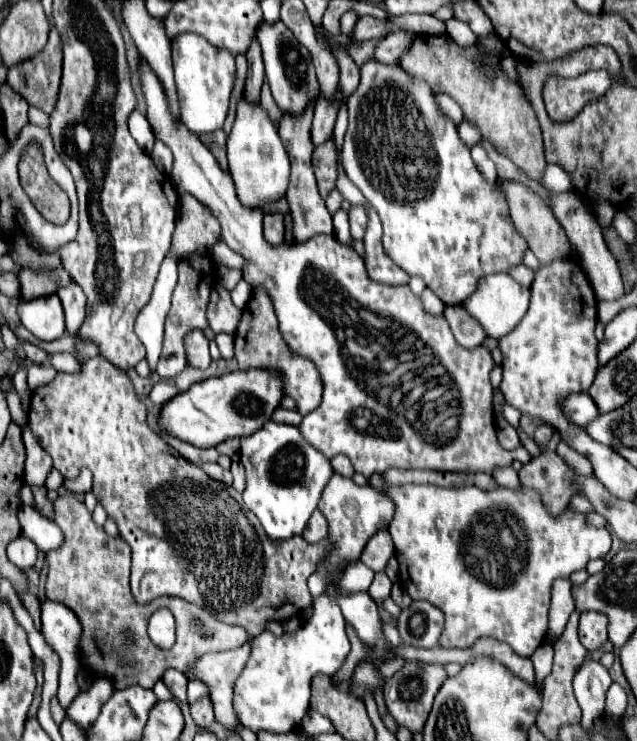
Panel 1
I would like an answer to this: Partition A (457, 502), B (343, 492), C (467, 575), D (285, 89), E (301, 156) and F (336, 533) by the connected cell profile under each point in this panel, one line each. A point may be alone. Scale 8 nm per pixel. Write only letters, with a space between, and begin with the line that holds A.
A C
B F
D
E

